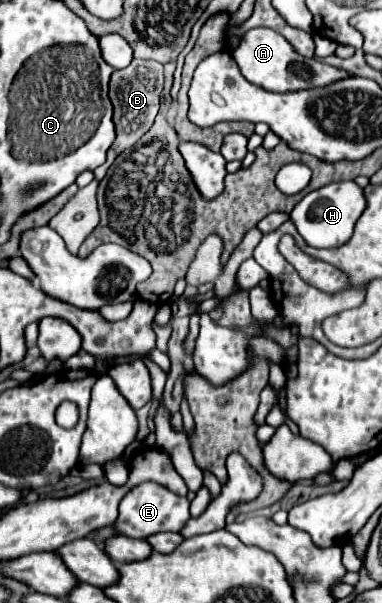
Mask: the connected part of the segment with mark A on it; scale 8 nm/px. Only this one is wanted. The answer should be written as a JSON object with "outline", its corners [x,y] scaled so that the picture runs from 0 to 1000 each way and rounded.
{"outline":[[[670,45],[670,48],[654,48],[644,51],[644,58],[634,61],[623,81],[613,81],[607,88],[613,101],[623,104],[634,124],[675,141],[675,144],[691,144],[696,151],[728,151],[728,154],[764,154],[764,151],[780,151],[780,148],[822,148],[822,144],[853,144],[874,134],[890,134],[890,131],[906,131],[906,128],[921,128],[921,121],[890,114],[890,111],[869,111],[869,108],[853,108],[832,98],[801,98],[791,91],[780,91],[764,75],[723,51],[712,48],[696,48],[696,45]]]}

